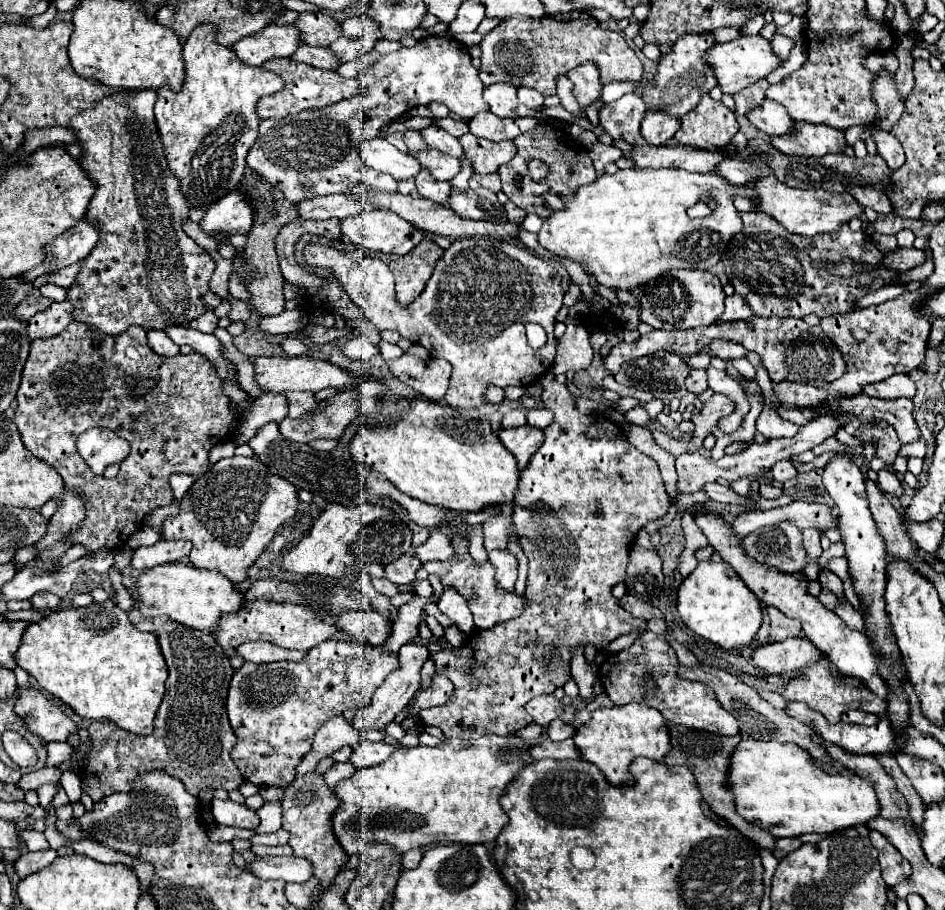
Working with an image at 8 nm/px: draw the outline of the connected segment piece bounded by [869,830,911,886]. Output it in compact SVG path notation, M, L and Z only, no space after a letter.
M871 830L869 834L871 844L879 852L879 864L883 872L883 880L887 886L895 886L911 876L911 864L899 854L899 850L877 830Z

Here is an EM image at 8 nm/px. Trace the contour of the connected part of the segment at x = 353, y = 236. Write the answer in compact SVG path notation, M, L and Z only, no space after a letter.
M361 212L353 218L345 218L341 222L341 232L343 236L347 238L356 247L365 250L365 252L371 252L371 254L407 254L409 250L413 250L423 238L425 234L413 226L411 222L405 222L403 218L399 218L397 214L393 212Z

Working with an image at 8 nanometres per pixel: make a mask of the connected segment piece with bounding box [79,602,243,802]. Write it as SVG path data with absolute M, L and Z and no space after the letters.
M133 602L127 616L139 630L157 634L169 666L169 680L165 682L167 694L155 716L155 730L151 736L129 734L127 730L113 726L113 722L93 722L89 726L91 746L79 766L79 774L85 780L83 792L95 802L115 792L129 794L137 776L153 770L165 770L181 780L195 798L207 788L225 788L227 792L237 790L243 776L229 756L235 746L235 734L225 710L227 690L233 676L229 656L217 646L217 640L209 632L177 626L171 618L141 618L137 602Z

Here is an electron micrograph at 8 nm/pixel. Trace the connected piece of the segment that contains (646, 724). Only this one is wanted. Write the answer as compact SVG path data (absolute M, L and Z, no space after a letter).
M637 702L625 704L625 706L613 706L613 708L599 708L591 712L591 720L577 728L575 746L581 750L583 758L593 762L613 786L629 786L633 784L631 774L631 762L639 756L663 760L665 754L669 754L669 730L667 720L661 712L641 706Z

